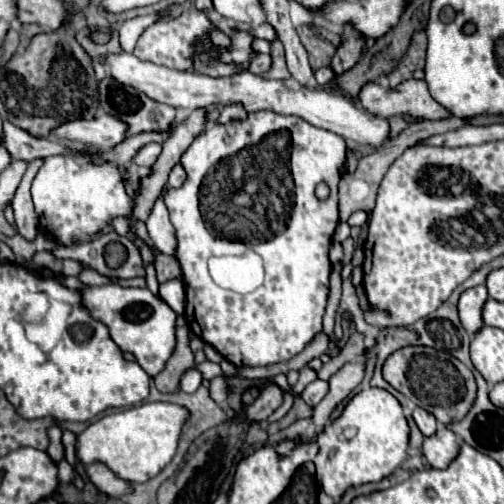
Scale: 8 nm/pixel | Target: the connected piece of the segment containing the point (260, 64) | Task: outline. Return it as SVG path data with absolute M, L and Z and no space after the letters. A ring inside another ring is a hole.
M256 53L254 59L250 59L250 67L246 71L254 73L254 75L260 75L264 71L268 71L270 67L270 55L262 55L262 53Z

